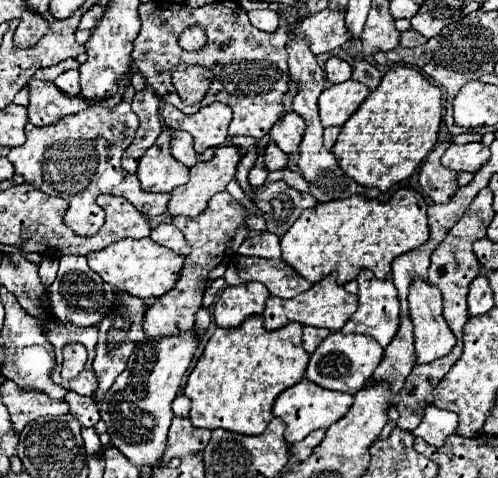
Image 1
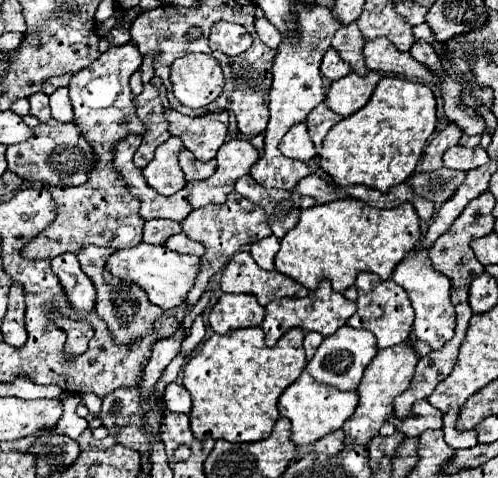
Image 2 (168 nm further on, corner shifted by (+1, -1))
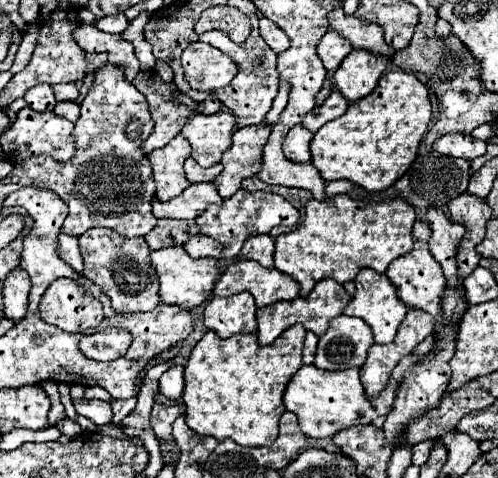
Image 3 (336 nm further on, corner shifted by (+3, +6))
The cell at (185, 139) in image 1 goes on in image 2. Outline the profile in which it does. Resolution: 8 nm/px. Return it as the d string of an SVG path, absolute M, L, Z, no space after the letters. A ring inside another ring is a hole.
M184 148L180 152L180 168L182 168L182 172L184 172L184 176L186 176L188 182L192 182L192 180L206 180L216 170L216 160L200 162L200 160L196 160L192 156L192 152L188 152Z

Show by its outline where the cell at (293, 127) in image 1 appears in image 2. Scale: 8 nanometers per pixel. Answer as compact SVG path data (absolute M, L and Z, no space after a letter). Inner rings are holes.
M296 124L288 130L288 134L282 138L280 142L280 150L284 156L294 158L294 160L302 160L302 162L310 162L316 156L316 146L308 136L306 124Z

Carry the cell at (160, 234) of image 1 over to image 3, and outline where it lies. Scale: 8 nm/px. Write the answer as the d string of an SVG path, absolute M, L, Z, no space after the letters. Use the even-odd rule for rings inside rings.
M192 235L184 245L186 253L190 257L220 257L220 251L222 251L222 245L218 245L218 241L214 241L212 237L206 237L206 235Z

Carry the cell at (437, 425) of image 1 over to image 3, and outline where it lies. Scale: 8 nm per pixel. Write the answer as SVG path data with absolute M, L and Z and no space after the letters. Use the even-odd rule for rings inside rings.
M302 365L284 391L284 405L286 411L292 411L298 417L300 429L306 437L332 437L338 429L358 423L372 423L376 417L388 415L394 407L396 393L398 383L390 379L386 389L376 399L368 399L358 379L358 369L326 373L314 365Z

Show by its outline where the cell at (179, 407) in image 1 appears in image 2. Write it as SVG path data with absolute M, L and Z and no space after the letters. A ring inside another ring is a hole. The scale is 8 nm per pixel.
M172 382L172 384L166 388L166 392L164 392L164 402L166 402L166 408L168 408L170 412L188 414L190 408L192 408L188 390L186 390L182 384L176 384L176 382Z

